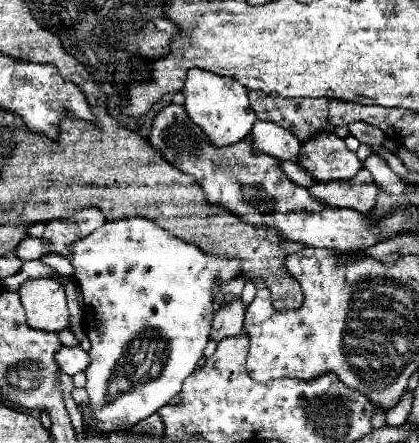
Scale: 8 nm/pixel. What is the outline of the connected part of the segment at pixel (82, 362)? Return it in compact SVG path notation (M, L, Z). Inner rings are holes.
M61 346L57 352L55 352L55 362L59 364L59 368L73 376L81 370L87 368L89 364L89 354L83 352L79 346Z

